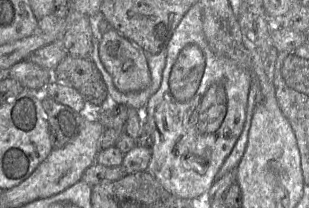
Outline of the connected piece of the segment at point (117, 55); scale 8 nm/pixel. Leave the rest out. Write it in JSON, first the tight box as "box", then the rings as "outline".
{"box":[99,28,151,93],"outline":[[[109,28],[99,42],[99,55],[115,87],[123,93],[139,92],[151,83],[145,52]]]}

